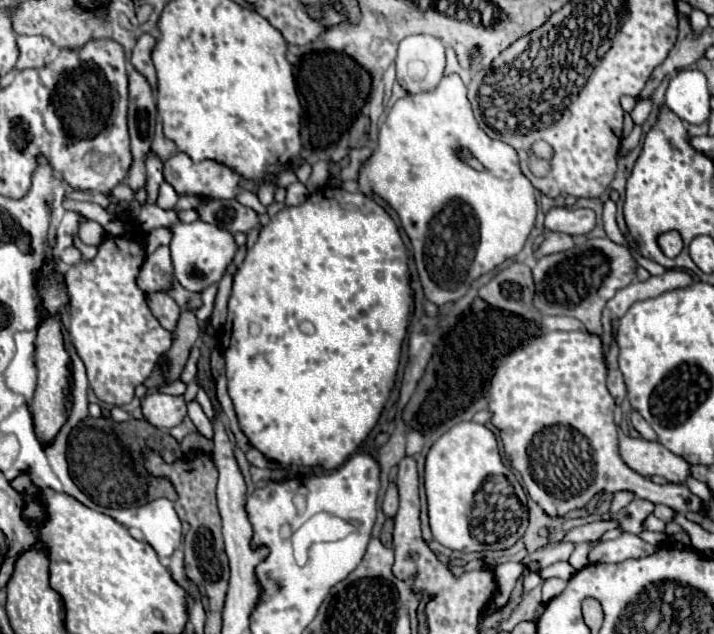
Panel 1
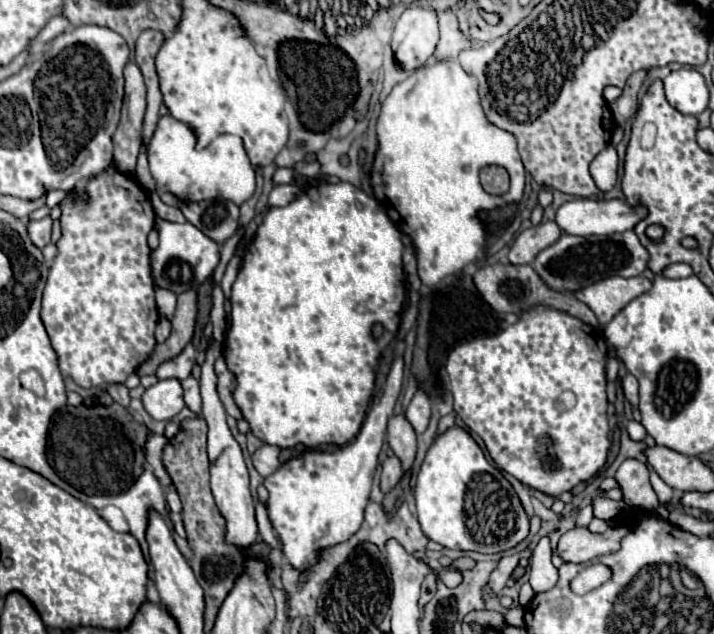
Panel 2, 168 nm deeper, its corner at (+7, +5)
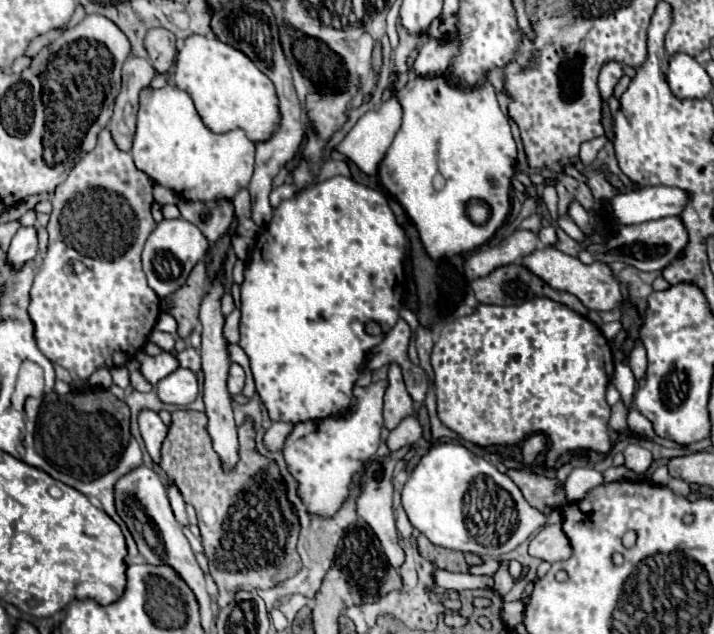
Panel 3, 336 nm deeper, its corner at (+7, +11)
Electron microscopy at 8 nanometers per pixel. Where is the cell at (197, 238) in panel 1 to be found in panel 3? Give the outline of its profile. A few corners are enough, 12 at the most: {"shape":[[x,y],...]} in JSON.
{"shape":[[164,218],[142,266],[160,298],[186,282],[208,240],[184,218]]}

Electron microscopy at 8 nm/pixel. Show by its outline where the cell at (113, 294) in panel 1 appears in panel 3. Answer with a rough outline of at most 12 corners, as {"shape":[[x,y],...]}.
{"shape":[[108,128],[56,188],[28,314],[88,380],[148,342],[152,182]]}

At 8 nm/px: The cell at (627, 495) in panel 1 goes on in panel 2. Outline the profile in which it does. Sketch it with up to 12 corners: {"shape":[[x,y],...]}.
{"shape":[[626,460],[618,472],[624,502],[654,510],[648,466]]}

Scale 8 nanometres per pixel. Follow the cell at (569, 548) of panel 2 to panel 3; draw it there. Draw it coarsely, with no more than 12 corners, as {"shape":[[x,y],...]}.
{"shape":[[548,524],[530,540],[528,554],[546,562],[570,558],[560,524]]}

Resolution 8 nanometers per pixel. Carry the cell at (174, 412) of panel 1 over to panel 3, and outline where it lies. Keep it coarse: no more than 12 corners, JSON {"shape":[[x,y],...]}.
{"shape":[[178,368],[156,384],[164,404],[188,406],[198,378]]}

